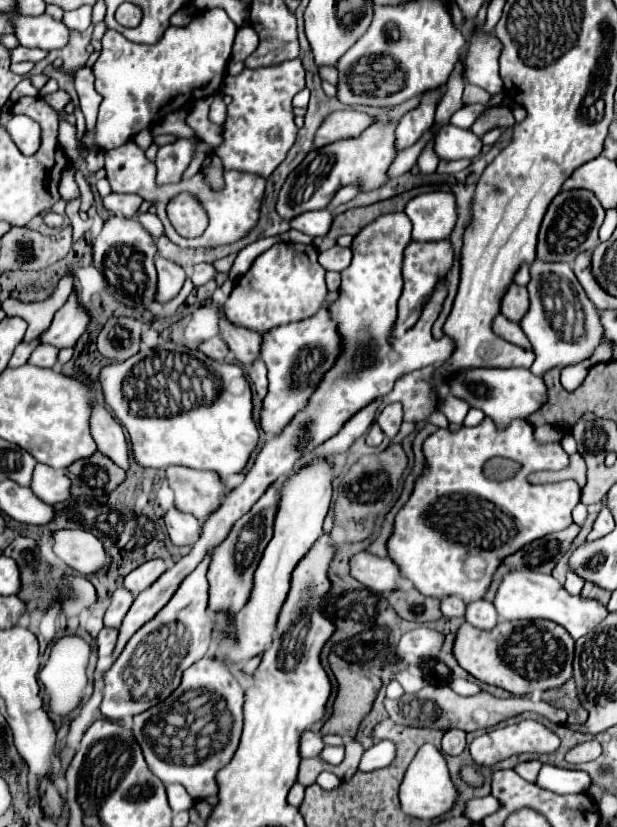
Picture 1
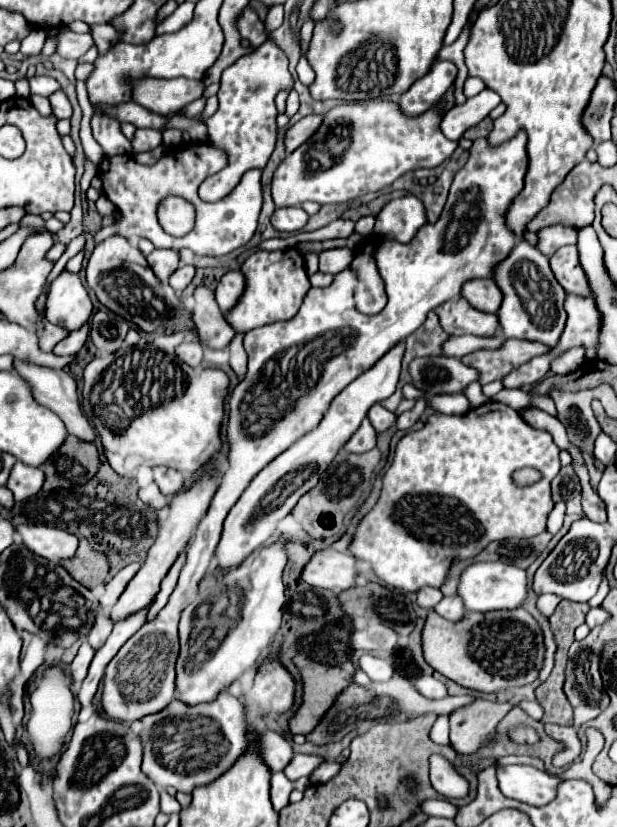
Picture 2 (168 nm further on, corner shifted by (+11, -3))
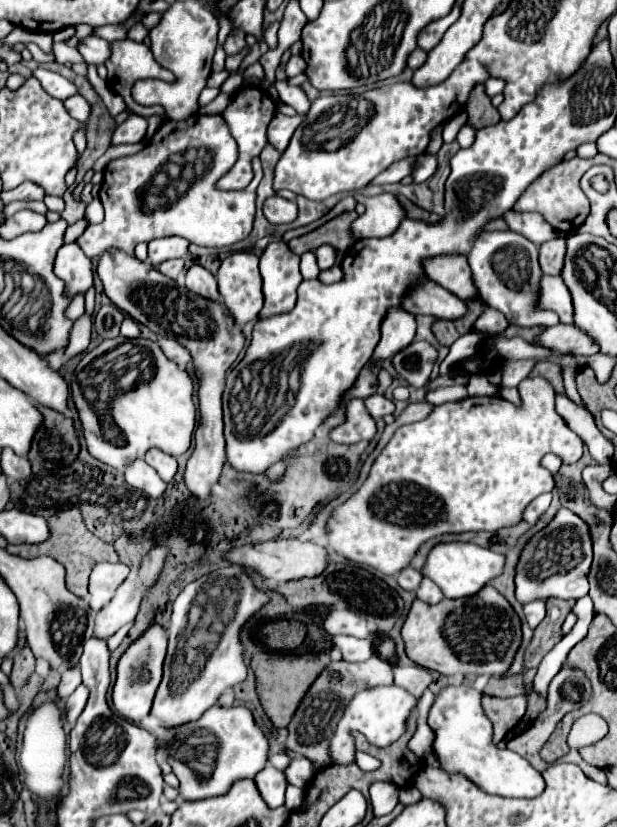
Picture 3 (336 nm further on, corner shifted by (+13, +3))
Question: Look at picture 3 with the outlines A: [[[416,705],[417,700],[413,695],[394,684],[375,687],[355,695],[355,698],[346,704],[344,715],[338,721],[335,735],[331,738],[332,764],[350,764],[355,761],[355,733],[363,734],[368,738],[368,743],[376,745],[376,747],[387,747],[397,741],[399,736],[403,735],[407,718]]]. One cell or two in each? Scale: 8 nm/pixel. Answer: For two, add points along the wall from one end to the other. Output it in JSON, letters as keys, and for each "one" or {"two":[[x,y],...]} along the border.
{"A":"one"}

